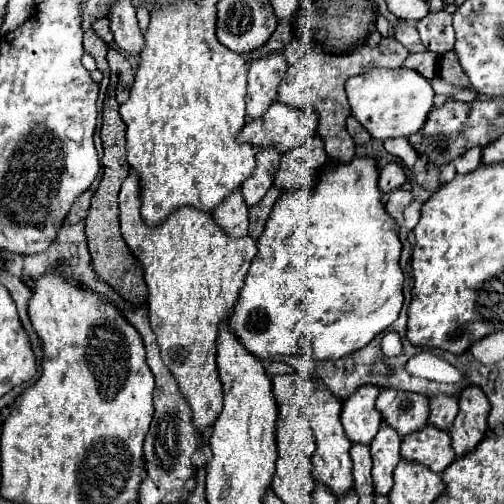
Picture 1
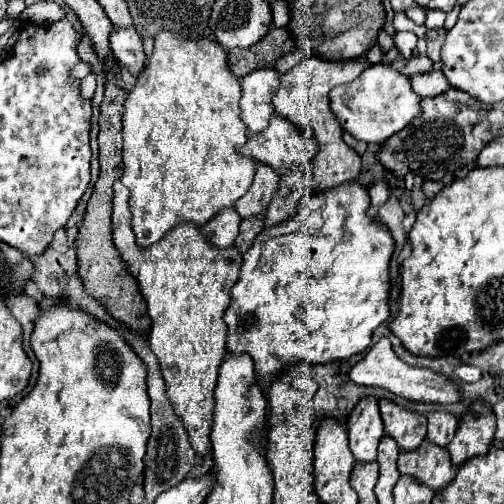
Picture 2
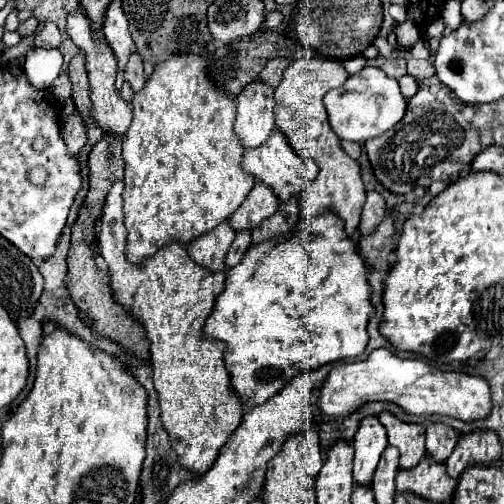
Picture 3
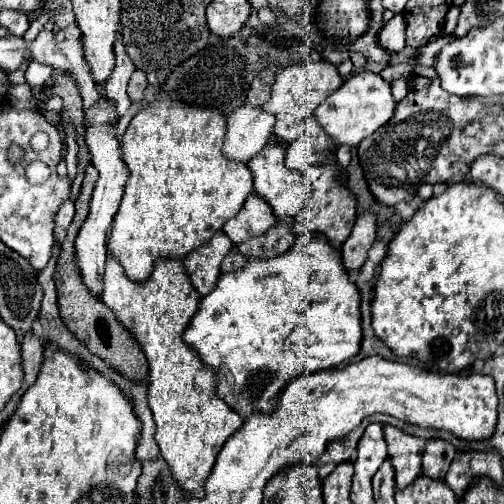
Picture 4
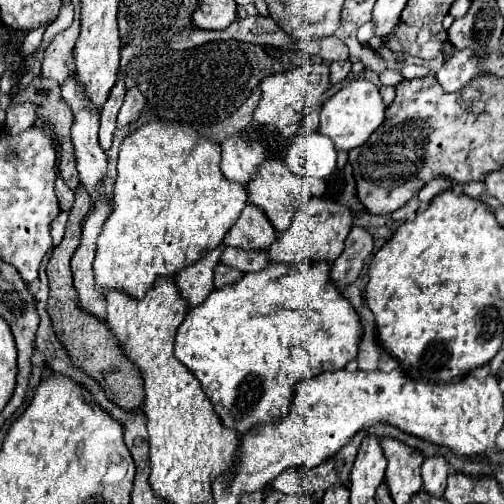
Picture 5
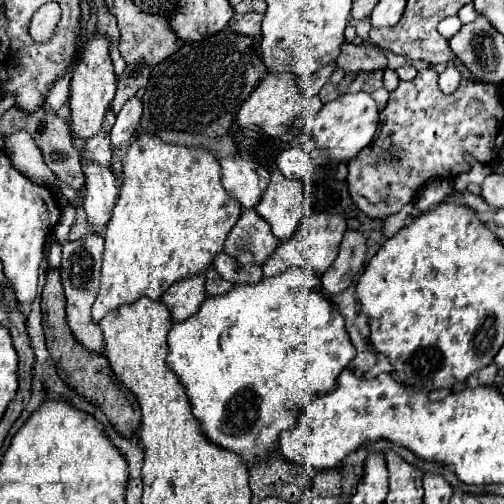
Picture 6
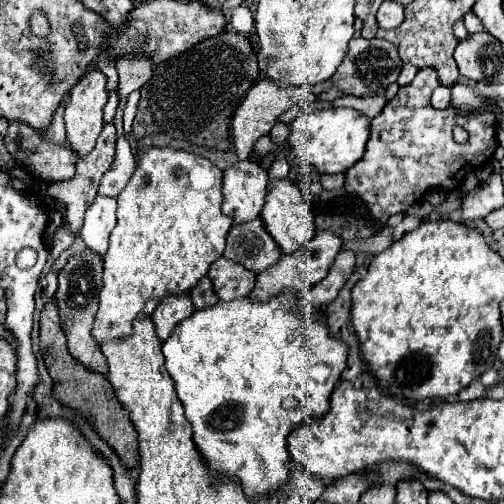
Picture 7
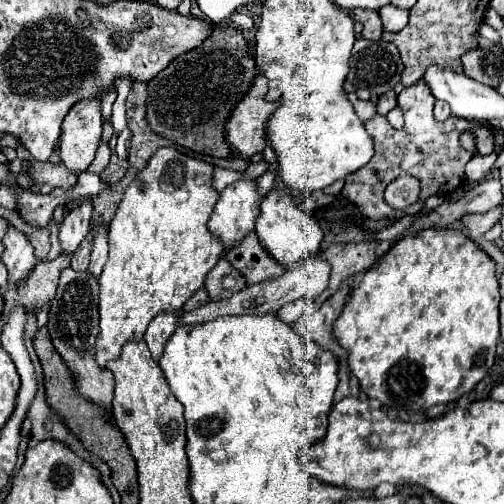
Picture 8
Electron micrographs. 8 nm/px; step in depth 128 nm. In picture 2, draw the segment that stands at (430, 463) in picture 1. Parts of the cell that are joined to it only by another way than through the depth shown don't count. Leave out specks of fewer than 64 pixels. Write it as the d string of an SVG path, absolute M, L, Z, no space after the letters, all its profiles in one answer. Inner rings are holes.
M428 440L412 452L400 452L398 470L404 476L416 478L420 484L428 484L428 488L436 492L444 490L456 476L456 468L450 464L450 454Z

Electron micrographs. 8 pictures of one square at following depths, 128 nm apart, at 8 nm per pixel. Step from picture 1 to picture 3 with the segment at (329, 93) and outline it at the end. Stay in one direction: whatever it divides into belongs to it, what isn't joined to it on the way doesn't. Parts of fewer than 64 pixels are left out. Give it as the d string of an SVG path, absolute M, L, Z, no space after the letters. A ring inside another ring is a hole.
M302 58L294 60L282 74L280 86L274 90L274 114L276 128L286 136L288 144L298 156L304 156L318 166L316 180L300 194L300 220L314 220L314 216L330 210L344 220L344 230L348 236L356 234L360 210L366 202L366 192L362 186L360 166L352 160L340 146L340 138L328 126L328 116L324 110L324 94L330 88L338 88L348 80L348 72L338 60L330 58Z

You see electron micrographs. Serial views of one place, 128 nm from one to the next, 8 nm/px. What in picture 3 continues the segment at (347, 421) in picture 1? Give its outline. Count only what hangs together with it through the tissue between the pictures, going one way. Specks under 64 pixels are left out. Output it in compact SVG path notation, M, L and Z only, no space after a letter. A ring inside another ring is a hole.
M366 416L360 422L360 428L354 436L354 484L368 486L372 482L372 474L378 466L378 460L388 446L388 438L384 426L376 416Z

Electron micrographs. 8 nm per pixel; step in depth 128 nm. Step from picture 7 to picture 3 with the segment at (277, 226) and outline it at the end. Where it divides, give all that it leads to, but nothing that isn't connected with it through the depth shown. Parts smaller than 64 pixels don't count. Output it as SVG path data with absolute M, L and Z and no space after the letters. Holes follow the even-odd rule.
M274 130L270 134L270 138L260 146L260 148L250 148L244 152L244 160L242 160L242 168L252 174L256 180L264 182L276 196L280 202L290 200L294 194L300 194L308 182L314 180L316 176L316 166L312 162L306 162L304 158L300 158L292 146L288 144L288 140L284 138L282 132Z

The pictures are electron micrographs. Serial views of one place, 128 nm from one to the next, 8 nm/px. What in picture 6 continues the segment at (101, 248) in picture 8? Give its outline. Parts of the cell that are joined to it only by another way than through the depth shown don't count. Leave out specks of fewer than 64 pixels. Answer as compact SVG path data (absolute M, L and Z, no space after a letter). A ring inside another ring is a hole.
M84 162L82 168L86 176L86 188L88 188L82 208L86 210L90 232L102 236L112 216L112 208L118 198L118 188L112 180L114 176L110 168L102 168L98 164L88 164L88 162Z

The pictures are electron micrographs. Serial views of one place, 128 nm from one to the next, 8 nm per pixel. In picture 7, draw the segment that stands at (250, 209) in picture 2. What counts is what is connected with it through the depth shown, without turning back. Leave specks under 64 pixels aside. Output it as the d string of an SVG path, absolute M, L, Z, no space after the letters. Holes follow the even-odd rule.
M256 218L252 222L236 224L230 228L224 256L228 260L242 264L246 270L252 270L258 274L264 268L270 268L272 264L276 264L282 252L272 240L272 236L268 236L264 222Z

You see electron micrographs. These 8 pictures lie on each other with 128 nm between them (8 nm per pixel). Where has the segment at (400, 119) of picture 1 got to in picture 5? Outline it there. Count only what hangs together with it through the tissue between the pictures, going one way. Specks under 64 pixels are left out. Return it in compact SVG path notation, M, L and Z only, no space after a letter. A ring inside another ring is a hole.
M352 78L342 84L342 88L324 102L324 108L320 110L320 134L330 136L336 144L336 150L350 152L352 148L362 146L372 132L384 122L386 104L382 102L382 96L378 92L378 86L364 78Z

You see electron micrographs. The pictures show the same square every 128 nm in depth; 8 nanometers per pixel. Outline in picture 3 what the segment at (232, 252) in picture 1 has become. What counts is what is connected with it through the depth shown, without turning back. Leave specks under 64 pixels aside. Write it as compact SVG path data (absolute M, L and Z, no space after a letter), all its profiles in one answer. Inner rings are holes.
M122 182L110 188L100 232L100 248L110 270L112 296L144 326L146 338L150 340L150 362L154 388L158 392L160 420L178 454L180 466L188 472L204 474L212 468L220 448L242 420L240 400L236 392L230 390L230 374L222 362L224 344L200 336L214 308L214 300L224 288L226 272L208 272L200 264L194 264L182 242L162 246L140 266L128 262L124 256L126 228L122 222L122 190Z

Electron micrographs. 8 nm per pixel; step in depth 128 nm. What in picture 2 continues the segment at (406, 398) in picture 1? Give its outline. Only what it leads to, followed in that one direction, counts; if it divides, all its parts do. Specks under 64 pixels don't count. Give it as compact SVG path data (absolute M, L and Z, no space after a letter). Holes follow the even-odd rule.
M380 400L384 432L396 440L398 448L412 452L426 438L426 416L410 412L390 400Z

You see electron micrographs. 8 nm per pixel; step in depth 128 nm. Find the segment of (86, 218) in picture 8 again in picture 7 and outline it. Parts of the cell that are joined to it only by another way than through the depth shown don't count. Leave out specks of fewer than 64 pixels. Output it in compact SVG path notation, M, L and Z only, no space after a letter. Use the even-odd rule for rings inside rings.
M106 124L102 134L98 136L96 148L88 156L78 160L76 176L72 180L62 182L62 184L50 184L48 186L48 196L52 196L54 200L60 200L60 202L66 204L66 224L68 224L70 234L80 236L80 224L84 220L84 212L86 212L88 204L92 204L92 200L96 198L96 188L100 184L100 176L104 176L104 172L110 168L114 152L116 152L116 128L114 128L114 124Z

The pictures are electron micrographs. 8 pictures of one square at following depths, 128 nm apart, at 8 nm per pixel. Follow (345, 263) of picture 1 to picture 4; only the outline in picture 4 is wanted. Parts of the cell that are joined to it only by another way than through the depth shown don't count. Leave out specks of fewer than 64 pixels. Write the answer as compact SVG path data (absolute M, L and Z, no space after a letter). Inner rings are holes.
M324 236L300 238L288 252L276 258L248 260L242 270L222 274L216 288L200 300L182 338L198 352L202 362L214 370L216 394L238 412L240 418L248 420L256 412L274 412L274 402L294 378L340 366L358 354L362 342L360 292L346 276L340 252L336 252Z

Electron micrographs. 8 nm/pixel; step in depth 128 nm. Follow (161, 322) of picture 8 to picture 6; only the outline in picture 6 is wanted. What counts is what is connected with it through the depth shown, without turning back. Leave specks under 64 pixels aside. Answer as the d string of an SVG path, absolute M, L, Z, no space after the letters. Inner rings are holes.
M200 274L172 284L160 300L168 306L172 322L182 322L198 312L204 298L204 274Z

